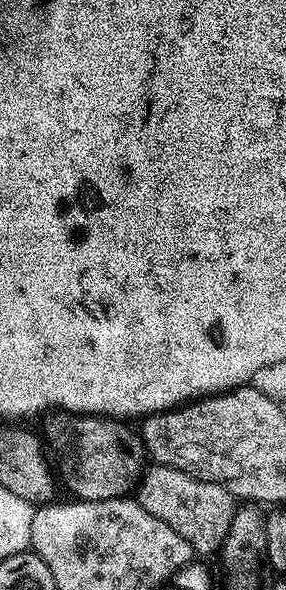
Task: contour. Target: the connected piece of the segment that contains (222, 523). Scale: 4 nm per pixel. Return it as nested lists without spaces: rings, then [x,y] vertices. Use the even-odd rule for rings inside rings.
[[[156,463],[144,471],[137,485],[137,499],[145,510],[149,510],[149,514],[153,514],[153,518],[161,518],[165,526],[177,530],[177,534],[189,542],[192,553],[199,555],[200,552],[203,556],[222,549],[229,534],[229,522],[233,522],[237,507],[236,497],[220,484],[200,480],[189,472]]]

